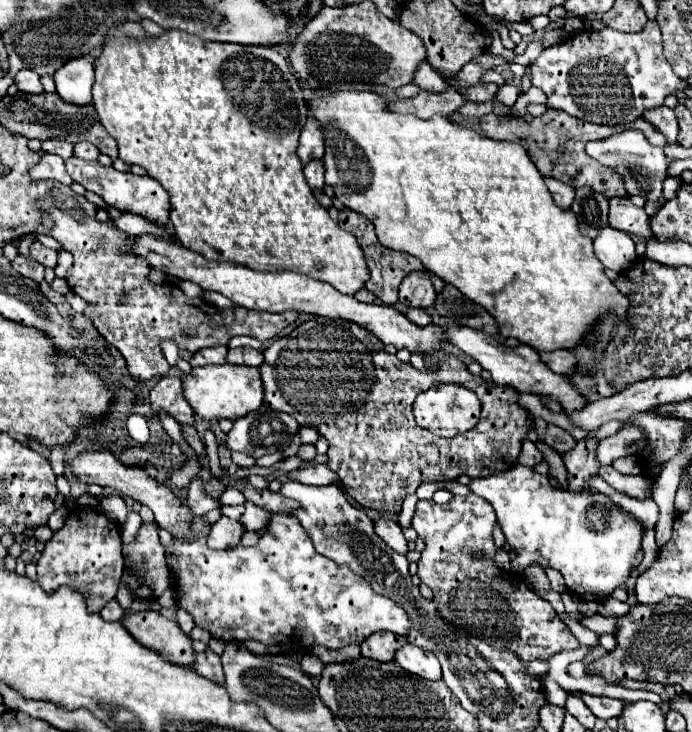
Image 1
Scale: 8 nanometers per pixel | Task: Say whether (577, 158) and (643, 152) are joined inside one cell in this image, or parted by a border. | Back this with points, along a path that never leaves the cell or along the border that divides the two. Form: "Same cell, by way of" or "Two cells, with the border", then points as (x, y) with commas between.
Two cells, with the border (613, 136), (588, 142), (585, 151), (588, 156), (595, 158), (608, 168), (613, 168), (619, 174)

